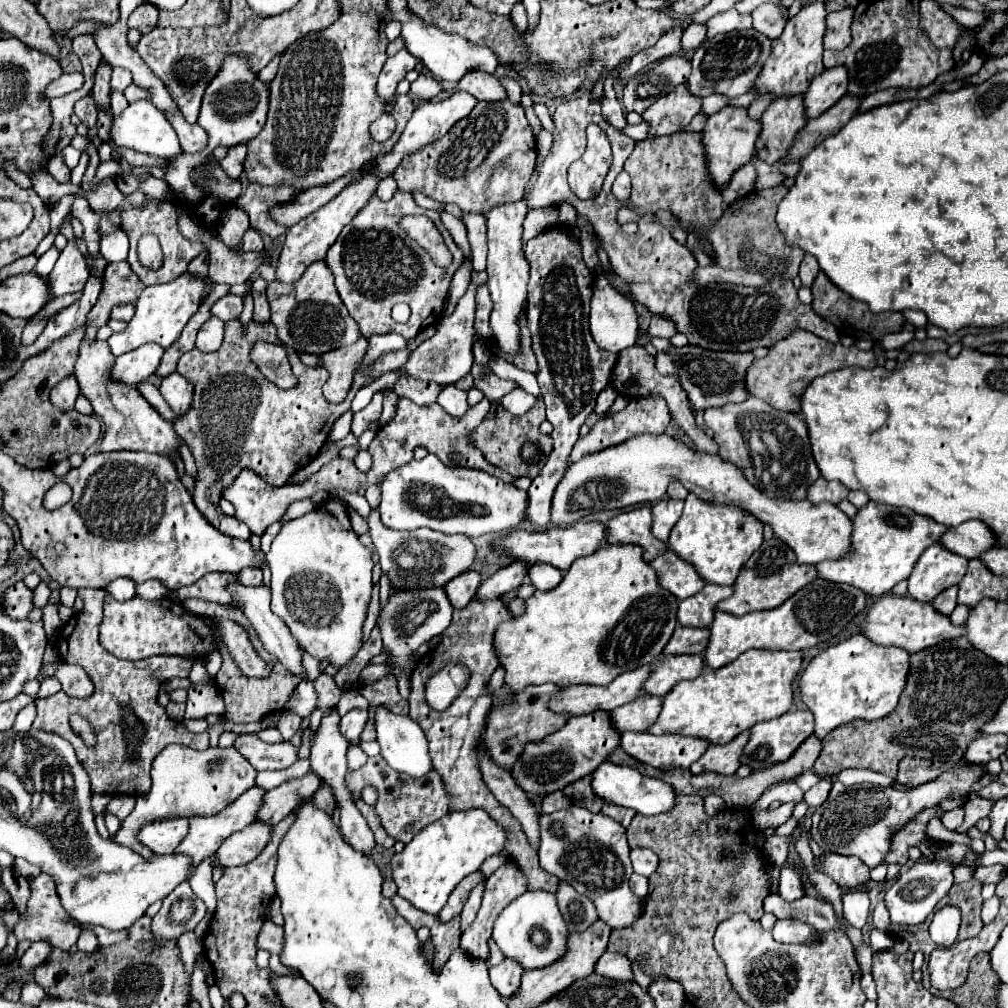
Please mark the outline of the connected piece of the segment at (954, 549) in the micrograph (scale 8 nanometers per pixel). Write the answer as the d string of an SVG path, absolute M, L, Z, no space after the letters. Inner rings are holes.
M965 521L957 527L949 527L939 543L949 549L951 553L959 553L961 557L975 559L983 551L995 547L995 535L989 531L989 527L983 521Z

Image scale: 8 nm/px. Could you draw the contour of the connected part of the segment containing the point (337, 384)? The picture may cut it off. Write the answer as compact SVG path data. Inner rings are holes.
M359 337L355 345L339 347L321 355L323 367L329 371L329 379L323 385L323 397L329 403L341 403L347 397L355 375L355 363L363 359L363 351L367 351L367 341Z

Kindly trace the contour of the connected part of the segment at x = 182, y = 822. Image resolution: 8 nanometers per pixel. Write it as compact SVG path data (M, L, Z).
M185 817L147 823L139 831L139 843L151 849L155 855L169 855L183 841L183 835L187 835L187 831L189 821Z

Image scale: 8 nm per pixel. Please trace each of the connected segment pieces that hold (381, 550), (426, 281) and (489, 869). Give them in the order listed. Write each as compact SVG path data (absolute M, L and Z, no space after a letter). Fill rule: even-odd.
M379 509L369 515L369 535L377 547L383 573L389 575L393 587L443 587L459 573L467 571L475 559L475 545L465 535L445 535L431 529L395 531L381 523Z
M395 191L393 199L387 203L383 203L377 195L373 195L369 203L355 215L355 219L341 231L339 239L327 251L325 257L327 267L335 275L335 287L349 315L357 321L361 333L377 335L395 331L403 337L415 337L421 329L436 325L435 323L443 317L451 279L453 273L459 269L461 261L463 253L453 243L449 231L443 227L439 213L417 207L411 193L407 191ZM403 215L425 215L435 223L435 227L443 235L447 249L453 255L451 265L447 267L435 265L423 247L409 241L409 237L399 227ZM397 301L405 301L411 307L411 317L405 325L395 323L391 317L391 307Z
M502 850L499 854L488 857L480 867L482 873L488 878L506 861L506 858L508 858L508 854L505 850Z

